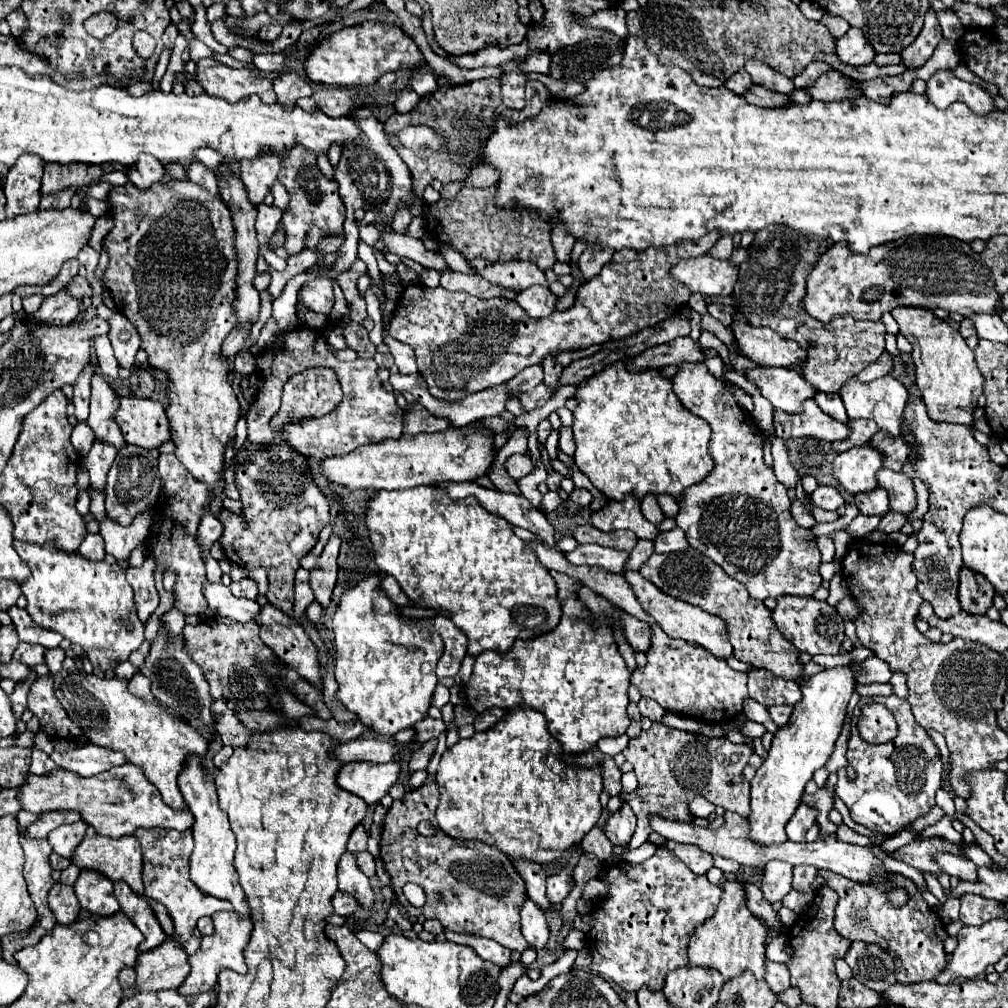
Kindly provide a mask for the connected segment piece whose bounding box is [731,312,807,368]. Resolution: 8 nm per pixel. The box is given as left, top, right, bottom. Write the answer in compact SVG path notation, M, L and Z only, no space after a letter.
M739 312L735 314L731 330L739 344L739 350L761 368L789 368L807 358L807 352L797 342L779 338L779 334L775 334L773 330L749 326Z

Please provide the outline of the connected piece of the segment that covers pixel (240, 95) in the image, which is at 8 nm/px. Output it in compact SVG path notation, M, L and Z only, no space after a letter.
M203 58L197 62L195 80L209 96L223 98L227 102L237 102L251 94L257 94L267 104L273 104L277 100L273 82L269 78L259 78L247 68L229 68L213 58Z

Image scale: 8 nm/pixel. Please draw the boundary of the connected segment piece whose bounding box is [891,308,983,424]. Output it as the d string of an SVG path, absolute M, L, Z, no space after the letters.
M895 308L891 314L897 320L901 334L913 344L911 356L917 368L917 386L929 416L941 422L973 424L975 398L983 394L983 374L979 372L973 350L965 344L965 338L931 310Z

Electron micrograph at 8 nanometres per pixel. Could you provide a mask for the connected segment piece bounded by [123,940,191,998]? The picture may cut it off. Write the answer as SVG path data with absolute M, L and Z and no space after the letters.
M165 940L151 952L139 954L135 964L137 982L133 988L123 990L123 998L131 998L139 992L151 990L167 990L177 988L189 974L187 954L179 950L179 944L173 940Z

